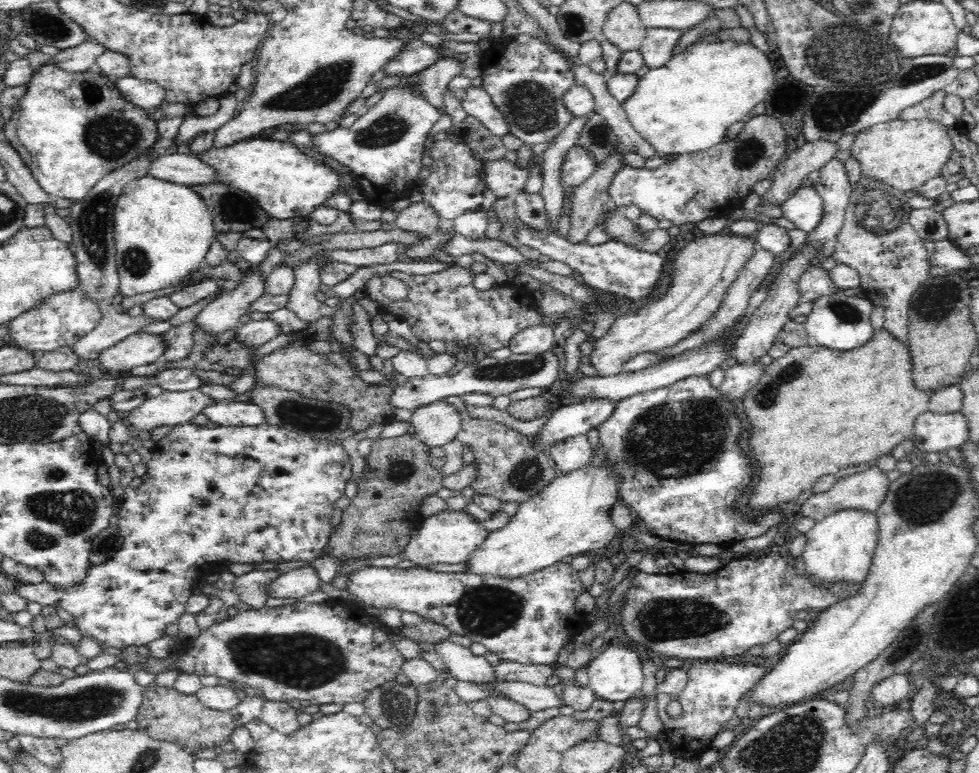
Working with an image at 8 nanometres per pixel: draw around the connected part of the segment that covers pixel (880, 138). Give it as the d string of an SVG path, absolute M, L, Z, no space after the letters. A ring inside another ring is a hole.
M932 118L886 120L857 132L851 153L860 161L861 172L878 177L902 190L917 190L926 182L942 175L957 146L953 132Z

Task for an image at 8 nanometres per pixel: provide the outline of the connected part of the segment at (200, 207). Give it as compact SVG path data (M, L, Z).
M150 173L126 182L119 195L114 210L114 224L116 260L120 273L119 292L122 300L178 284L184 276L200 268L215 238L215 232L212 212L199 191L194 187L170 182Z

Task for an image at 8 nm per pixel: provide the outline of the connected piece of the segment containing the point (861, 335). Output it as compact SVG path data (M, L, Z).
M843 290L830 294L819 294L810 301L810 314L806 315L803 325L810 338L809 344L833 348L834 350L852 350L866 342L875 331L871 325L873 304L865 298L844 294Z

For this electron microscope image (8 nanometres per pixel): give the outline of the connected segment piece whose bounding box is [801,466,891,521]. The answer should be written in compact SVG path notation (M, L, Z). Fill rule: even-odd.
M870 466L867 470L845 476L837 480L830 490L812 493L801 505L801 514L819 521L821 518L832 514L832 511L848 507L876 512L887 495L889 484L891 483L886 474L887 472L884 472L884 470L876 466Z

